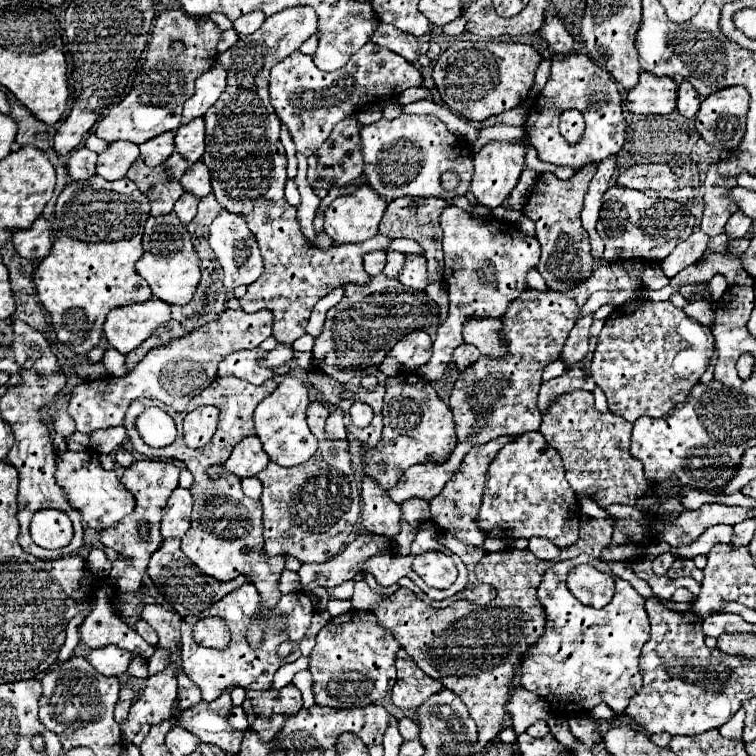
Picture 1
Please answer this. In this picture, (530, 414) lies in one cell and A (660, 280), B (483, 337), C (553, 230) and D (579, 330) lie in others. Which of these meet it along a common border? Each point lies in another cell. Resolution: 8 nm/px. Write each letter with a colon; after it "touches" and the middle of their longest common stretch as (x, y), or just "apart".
A: touches (643, 269)
B: touches (501, 342)
C: touches (573, 283)
D: touches (566, 338)

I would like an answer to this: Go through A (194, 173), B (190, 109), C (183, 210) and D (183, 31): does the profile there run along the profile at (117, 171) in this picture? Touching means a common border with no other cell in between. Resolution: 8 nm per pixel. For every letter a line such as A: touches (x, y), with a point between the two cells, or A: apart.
A: apart
B: apart
C: apart
D: touches (124, 140)

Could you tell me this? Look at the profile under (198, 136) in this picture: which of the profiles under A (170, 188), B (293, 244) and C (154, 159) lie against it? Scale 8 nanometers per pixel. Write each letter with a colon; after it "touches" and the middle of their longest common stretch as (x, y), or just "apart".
A: touches (183, 157)
B: touches (204, 138)
C: touches (173, 141)

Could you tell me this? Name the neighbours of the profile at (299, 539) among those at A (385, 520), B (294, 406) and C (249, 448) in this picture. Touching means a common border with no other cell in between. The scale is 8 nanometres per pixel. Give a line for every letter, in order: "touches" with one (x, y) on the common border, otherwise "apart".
A: touches (361, 500)
B: touches (312, 433)
C: touches (263, 469)

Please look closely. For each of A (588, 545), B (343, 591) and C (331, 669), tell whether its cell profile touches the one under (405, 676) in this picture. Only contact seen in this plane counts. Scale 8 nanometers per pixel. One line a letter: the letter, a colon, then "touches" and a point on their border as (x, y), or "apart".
A: touches (432, 677)
B: apart
C: touches (395, 669)

